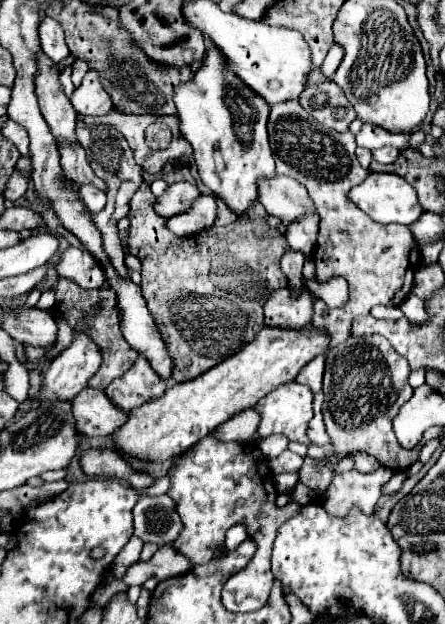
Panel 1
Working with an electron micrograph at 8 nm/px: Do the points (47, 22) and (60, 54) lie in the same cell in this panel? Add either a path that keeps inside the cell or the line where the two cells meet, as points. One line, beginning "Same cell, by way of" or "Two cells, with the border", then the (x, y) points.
Same cell, by way of (58, 31)

